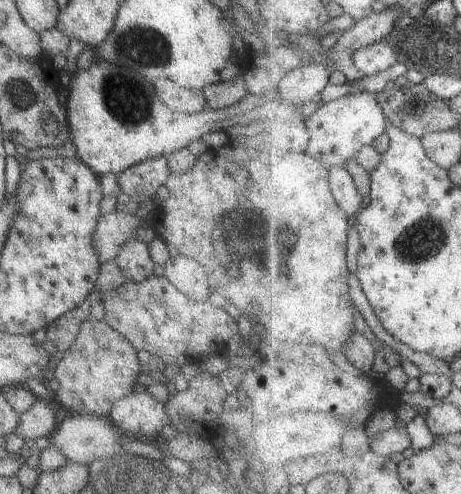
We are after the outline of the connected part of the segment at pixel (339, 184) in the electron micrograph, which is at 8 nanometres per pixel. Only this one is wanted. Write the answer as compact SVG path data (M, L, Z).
M334 168L330 171L329 177L332 191L334 191L340 207L347 212L348 217L358 215L360 205L362 205L362 194L357 188L352 174L346 168Z

